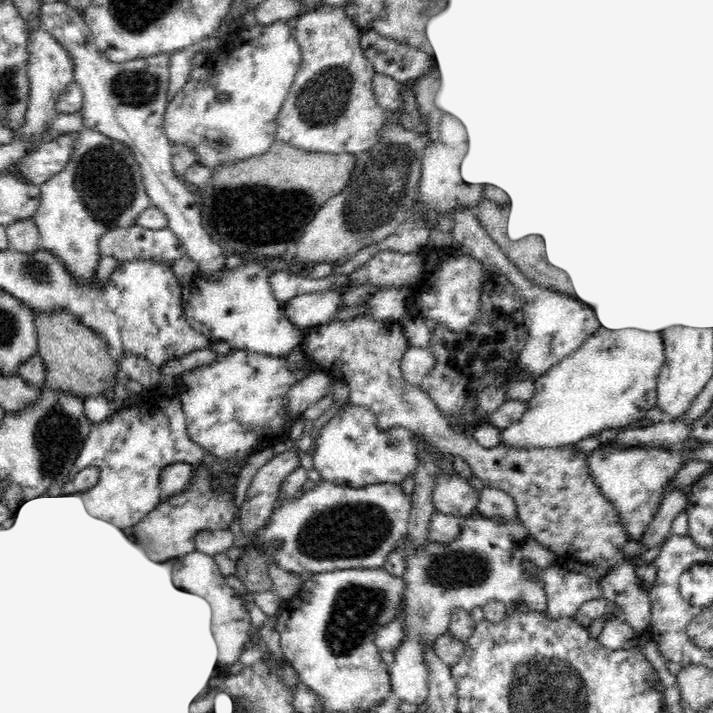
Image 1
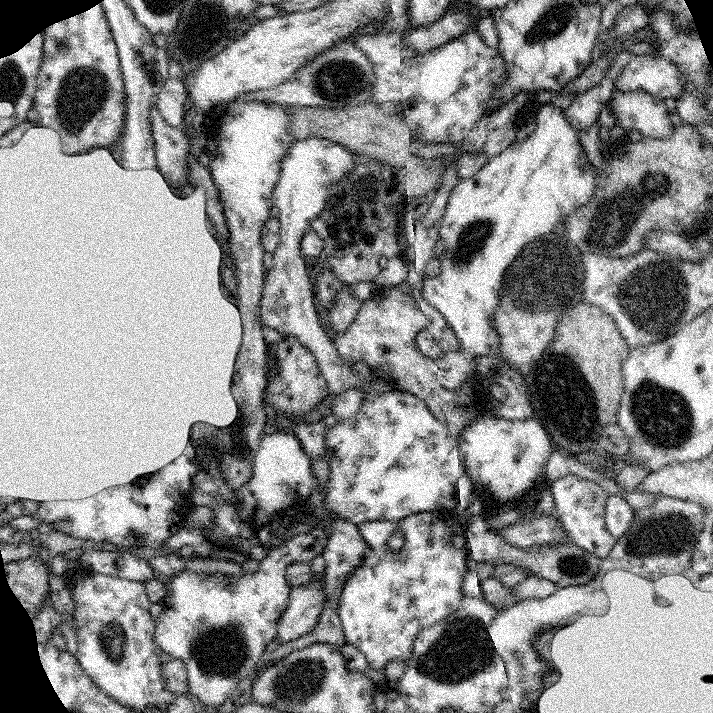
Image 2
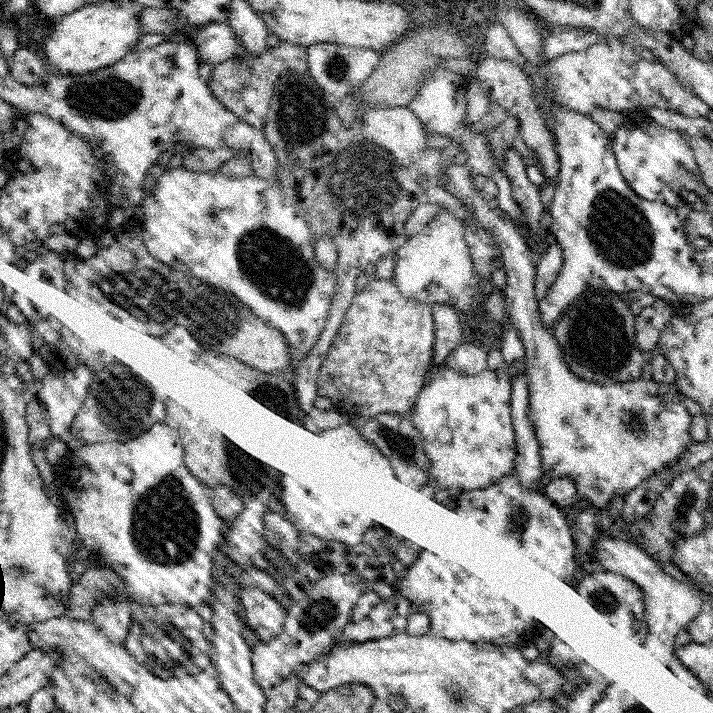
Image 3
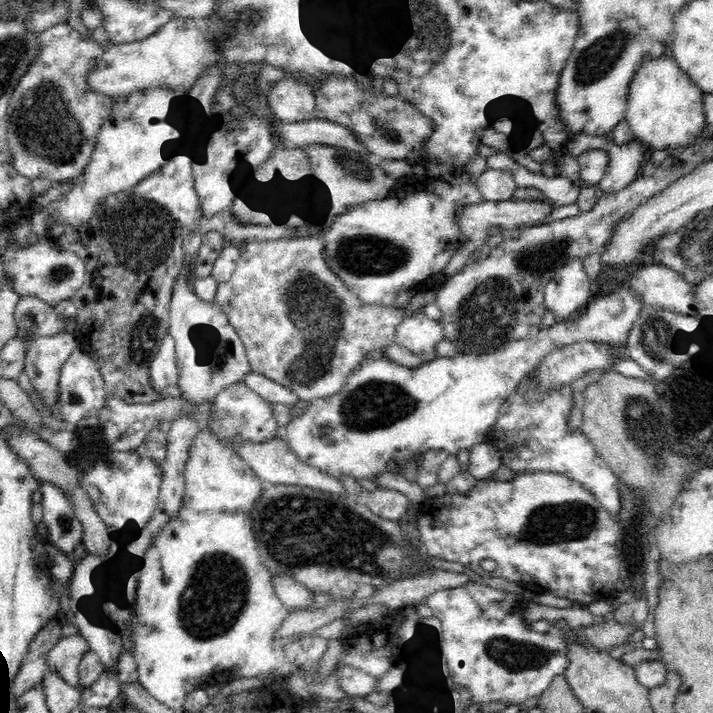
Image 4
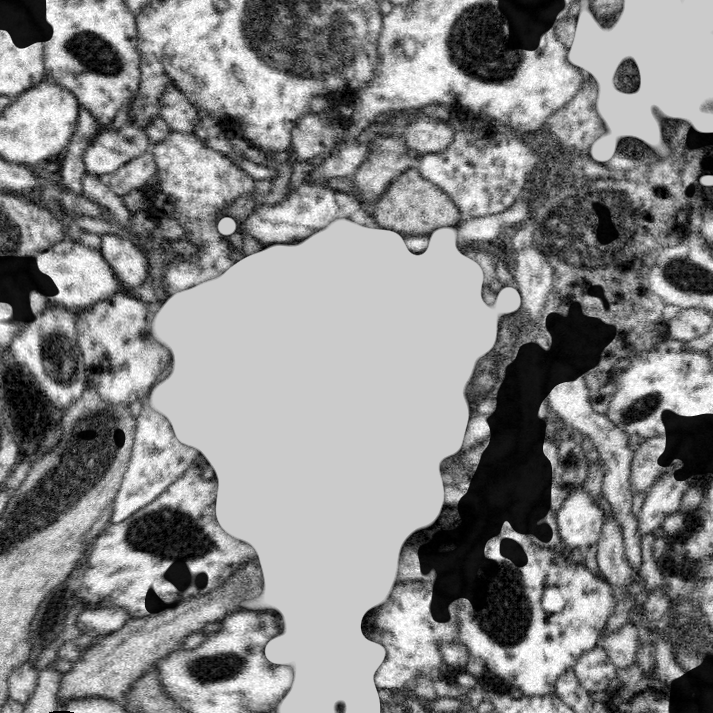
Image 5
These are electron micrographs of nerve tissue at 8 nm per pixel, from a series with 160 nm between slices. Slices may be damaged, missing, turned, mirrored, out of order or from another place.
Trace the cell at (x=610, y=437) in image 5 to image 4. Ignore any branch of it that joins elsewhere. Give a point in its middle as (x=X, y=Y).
(x=164, y=373)

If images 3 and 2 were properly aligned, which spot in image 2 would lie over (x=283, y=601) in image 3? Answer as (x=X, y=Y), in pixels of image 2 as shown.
(x=596, y=539)

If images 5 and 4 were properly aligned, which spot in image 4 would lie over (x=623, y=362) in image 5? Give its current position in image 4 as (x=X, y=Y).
(x=104, y=361)

